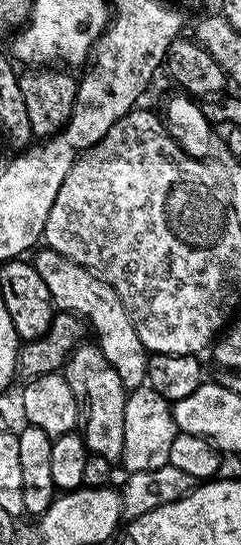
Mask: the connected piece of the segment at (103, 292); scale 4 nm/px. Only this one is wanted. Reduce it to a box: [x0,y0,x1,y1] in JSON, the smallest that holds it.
[32,248,148,392]

